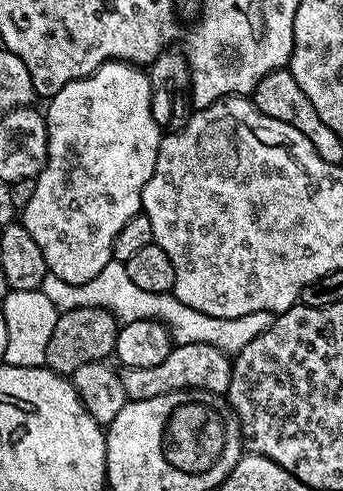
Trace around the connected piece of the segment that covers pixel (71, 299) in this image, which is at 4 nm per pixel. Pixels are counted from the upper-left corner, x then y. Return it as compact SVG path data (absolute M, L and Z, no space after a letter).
M114 260L105 264L105 268L101 268L101 272L97 272L97 276L93 276L93 280L89 280L85 284L69 284L48 272L41 289L59 312L72 310L78 306L92 306L108 310L120 323L133 320L153 320L167 327L174 345L213 344L228 356L239 354L241 348L245 348L245 344L249 344L249 340L257 340L257 336L261 336L261 332L268 330L276 319L276 315L270 314L268 310L249 312L249 316L237 316L236 318L218 318L209 316L205 312L197 312L197 308L189 308L189 304L181 304L181 300L177 300L174 293L154 294L137 288L137 284L133 284L133 280L129 280L126 265Z

